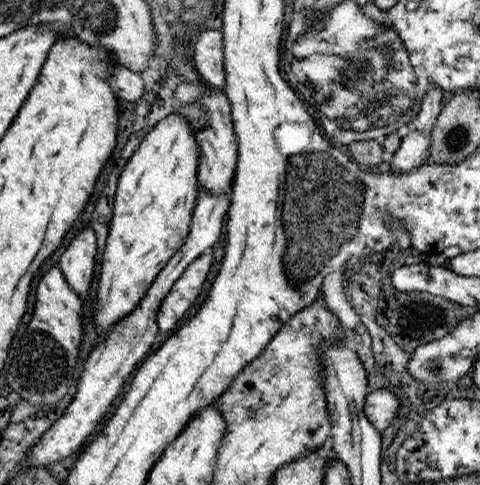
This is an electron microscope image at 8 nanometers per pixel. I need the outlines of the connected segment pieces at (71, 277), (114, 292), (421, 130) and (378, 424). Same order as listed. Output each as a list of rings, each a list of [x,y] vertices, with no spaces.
[[[90,224],[84,227],[58,260],[59,269],[70,288],[82,299],[88,298],[96,266],[96,236]]]
[[[173,110],[145,136],[122,170],[96,290],[94,320],[98,333],[94,349],[106,340],[105,332],[114,323],[138,308],[156,275],[185,245],[198,199],[199,146],[195,133],[186,117]]]
[[[433,88],[423,96],[420,112],[407,123],[408,134],[401,138],[398,150],[389,162],[390,173],[410,173],[413,168],[429,164],[431,132],[448,94]]]
[[[370,389],[370,392],[366,395],[365,415],[379,432],[394,424],[394,421],[398,418],[399,410],[400,399],[391,391],[386,389]]]

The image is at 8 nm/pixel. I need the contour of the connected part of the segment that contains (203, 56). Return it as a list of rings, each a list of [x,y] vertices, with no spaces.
[[[203,27],[194,43],[193,65],[197,73],[211,86],[224,92],[226,79],[221,30]]]

